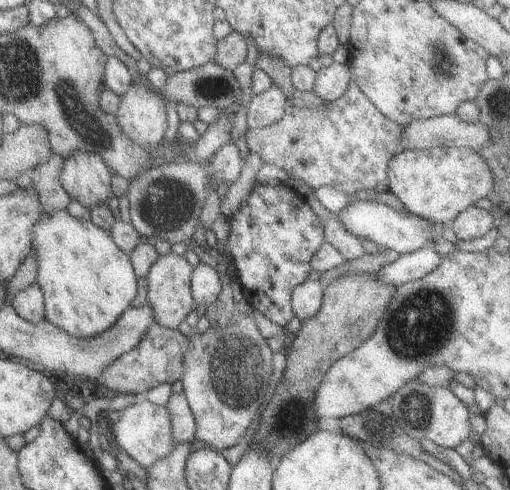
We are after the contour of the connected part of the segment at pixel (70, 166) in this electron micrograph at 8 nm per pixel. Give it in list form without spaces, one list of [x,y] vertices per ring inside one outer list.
[[[76,149],[68,157],[64,157],[62,169],[59,173],[61,185],[70,196],[70,199],[74,199],[80,205],[87,207],[90,221],[105,232],[108,232],[110,225],[115,221],[105,203],[112,193],[110,190],[110,177],[111,173],[102,158],[96,153],[86,151],[86,149]]]

